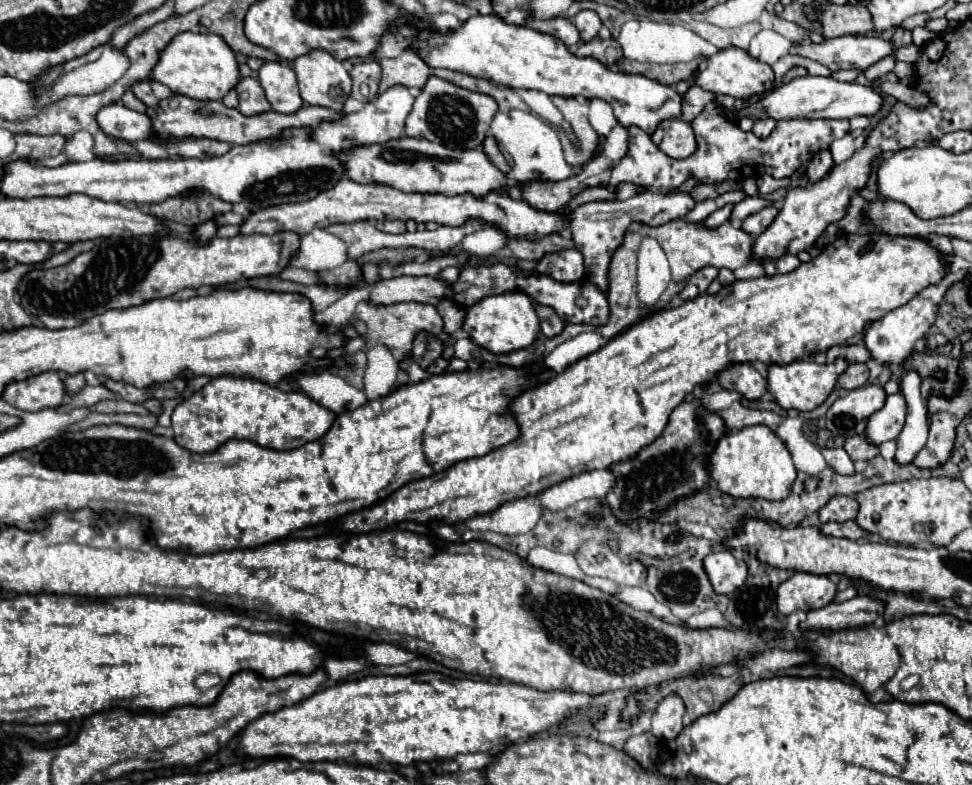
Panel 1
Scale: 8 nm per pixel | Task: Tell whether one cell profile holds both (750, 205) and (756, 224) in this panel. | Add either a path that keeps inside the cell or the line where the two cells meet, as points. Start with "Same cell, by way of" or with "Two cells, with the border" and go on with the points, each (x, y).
Two cells, with the border (740, 226), (748, 216), (760, 212), (762, 208), (773, 203)

